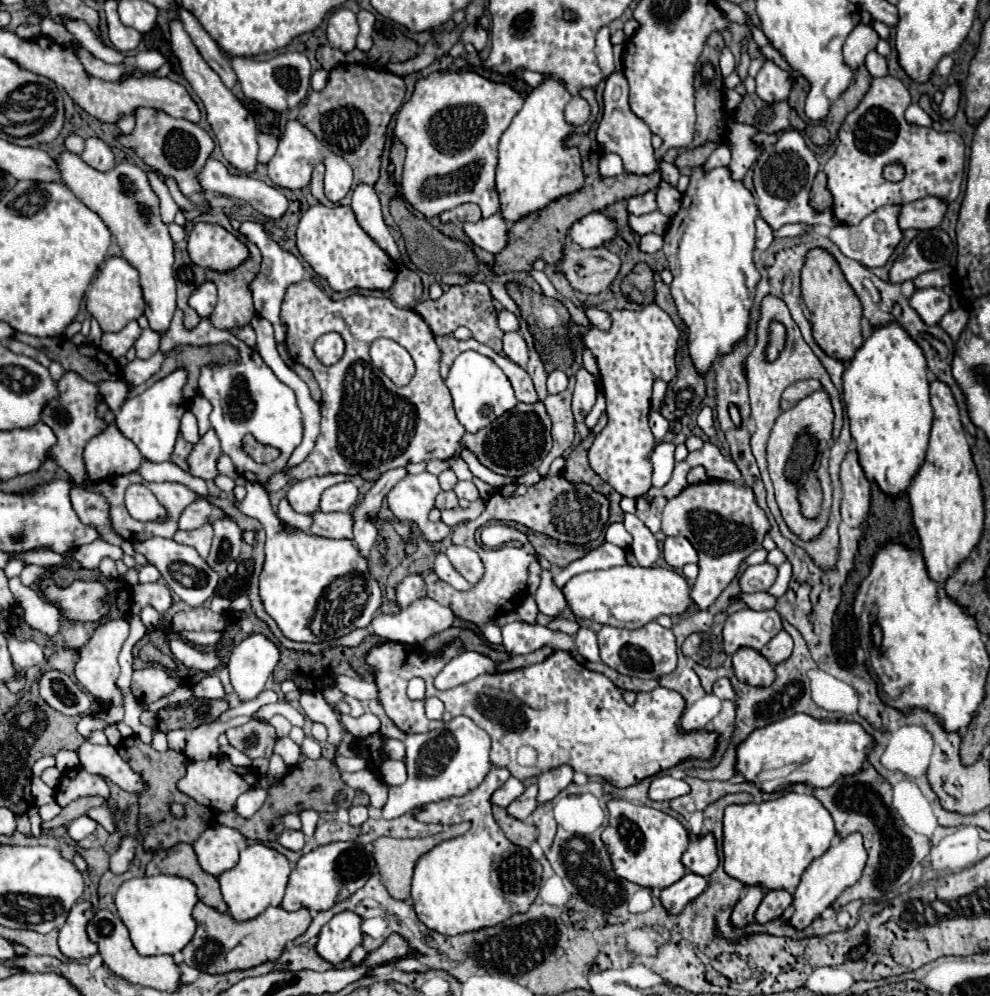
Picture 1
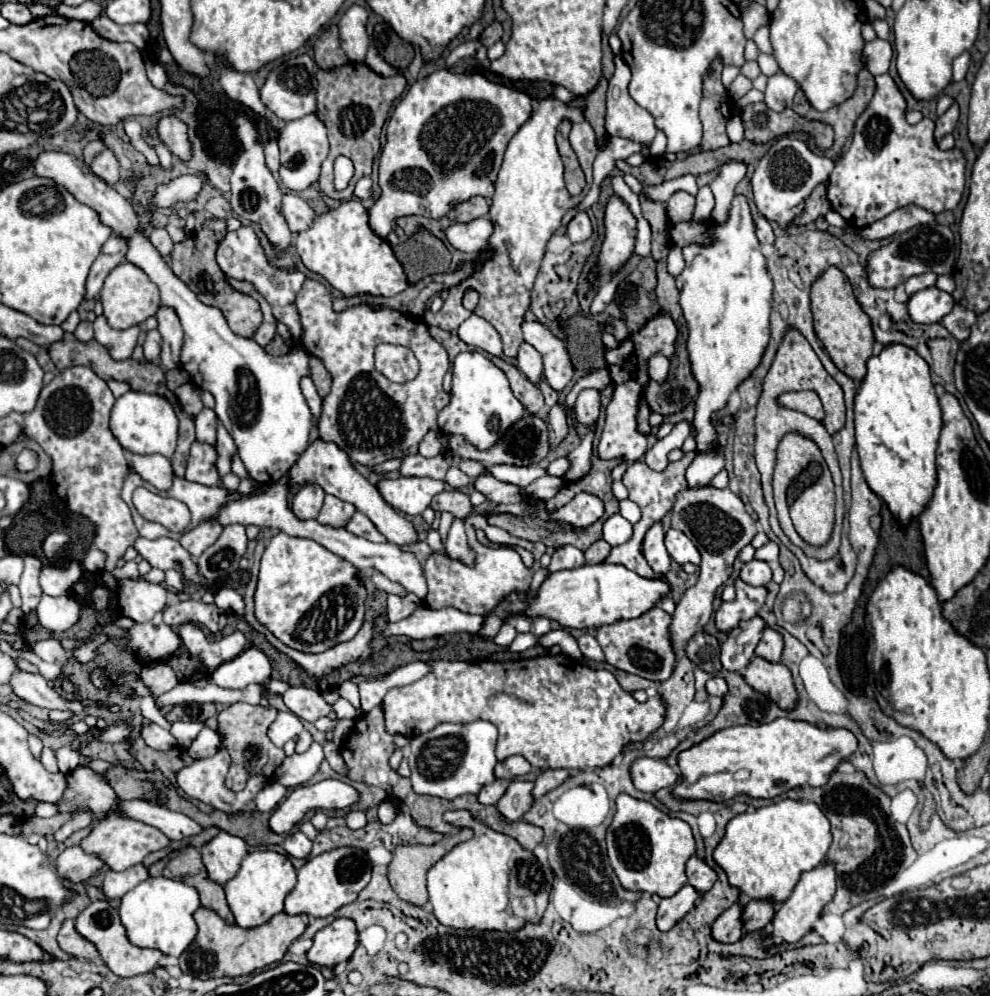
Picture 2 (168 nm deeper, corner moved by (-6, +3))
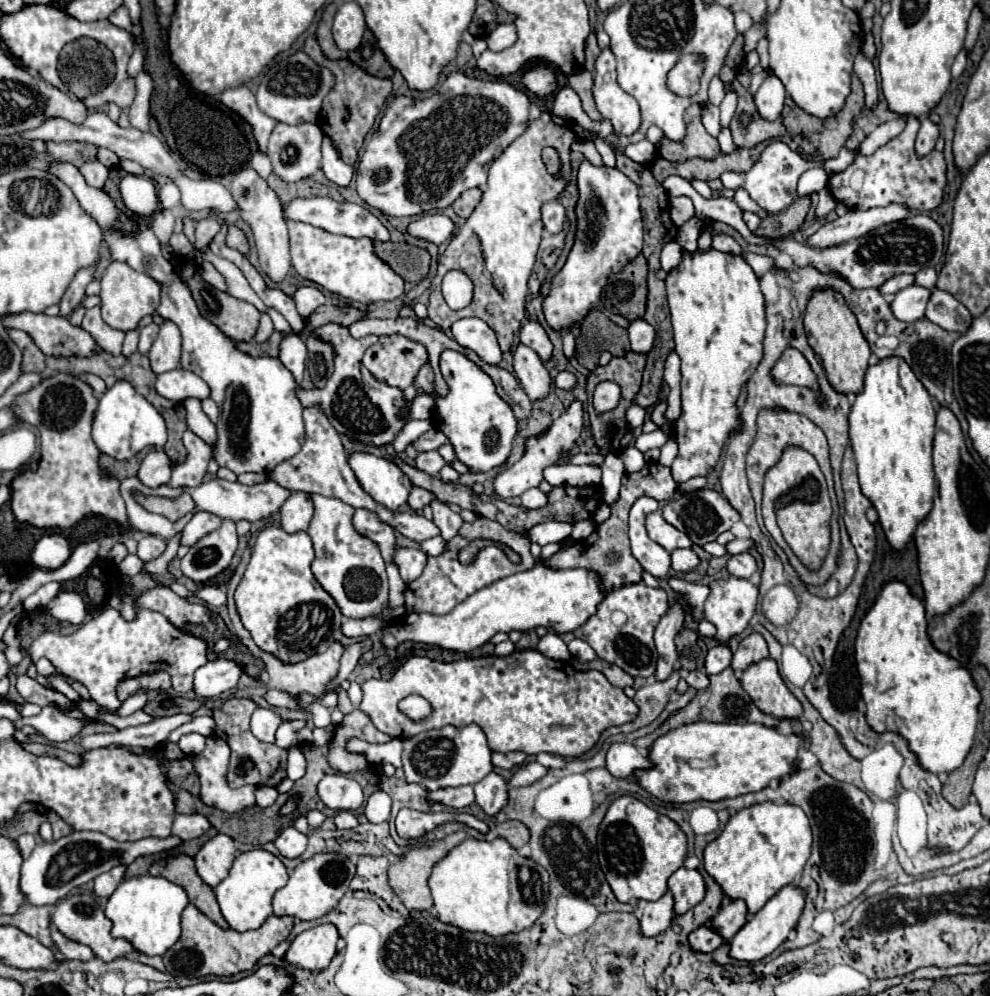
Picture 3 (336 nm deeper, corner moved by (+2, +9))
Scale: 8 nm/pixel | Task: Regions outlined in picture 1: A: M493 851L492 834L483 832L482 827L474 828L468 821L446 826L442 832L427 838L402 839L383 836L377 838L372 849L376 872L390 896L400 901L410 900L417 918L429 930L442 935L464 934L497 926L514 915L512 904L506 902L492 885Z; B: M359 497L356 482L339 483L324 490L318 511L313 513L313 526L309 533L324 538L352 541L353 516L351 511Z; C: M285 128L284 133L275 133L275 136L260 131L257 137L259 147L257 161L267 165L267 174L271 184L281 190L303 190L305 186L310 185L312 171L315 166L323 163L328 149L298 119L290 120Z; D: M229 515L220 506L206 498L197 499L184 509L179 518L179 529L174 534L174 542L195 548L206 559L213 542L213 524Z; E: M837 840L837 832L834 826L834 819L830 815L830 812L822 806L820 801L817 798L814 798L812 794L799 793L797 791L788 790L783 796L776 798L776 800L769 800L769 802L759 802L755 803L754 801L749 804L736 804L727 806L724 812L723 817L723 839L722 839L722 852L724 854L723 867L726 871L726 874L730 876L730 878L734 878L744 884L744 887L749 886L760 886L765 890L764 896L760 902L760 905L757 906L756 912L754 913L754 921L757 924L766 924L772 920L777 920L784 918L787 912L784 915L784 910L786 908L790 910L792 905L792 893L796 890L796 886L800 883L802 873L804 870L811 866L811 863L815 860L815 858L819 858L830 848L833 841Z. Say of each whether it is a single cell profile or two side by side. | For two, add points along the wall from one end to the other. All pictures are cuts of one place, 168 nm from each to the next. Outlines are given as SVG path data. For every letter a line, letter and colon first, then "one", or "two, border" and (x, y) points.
A: two, border (471, 826), (460, 835), (441, 841), (416, 862), (411, 877), (410, 899)
B: two, border (318, 511), (334, 511), (350, 511)
C: two, border (278, 134), (275, 152), (267, 162), (267, 165)
D: two, border (212, 525), (205, 523), (195, 529), (179, 529)
E: two, border (765, 891), (769, 889), (785, 889), (791, 893)

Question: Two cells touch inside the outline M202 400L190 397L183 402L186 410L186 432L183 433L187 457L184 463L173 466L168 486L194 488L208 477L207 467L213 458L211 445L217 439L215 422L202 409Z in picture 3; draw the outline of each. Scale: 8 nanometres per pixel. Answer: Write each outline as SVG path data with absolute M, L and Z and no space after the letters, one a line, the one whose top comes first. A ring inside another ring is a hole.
M190 397L183 402L186 410L187 428L197 433L198 437L212 445L217 439L217 428L215 422L209 419L202 409L202 400Z
M189 428L183 433L183 444L187 449L186 461L173 466L167 485L172 488L198 487L208 477L207 467L213 458L212 447Z

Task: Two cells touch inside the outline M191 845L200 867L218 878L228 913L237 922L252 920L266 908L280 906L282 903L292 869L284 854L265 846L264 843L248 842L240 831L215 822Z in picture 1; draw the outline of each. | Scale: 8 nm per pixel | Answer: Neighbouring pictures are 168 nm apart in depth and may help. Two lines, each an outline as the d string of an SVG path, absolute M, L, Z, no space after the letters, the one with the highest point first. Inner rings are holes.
M214 822L191 845L200 867L218 878L236 866L240 851L247 847L248 841L240 831Z
M248 842L240 851L239 862L228 872L218 876L221 894L228 906L228 913L237 922L252 920L268 907L280 906L291 873L290 861L284 854L265 846L264 843Z

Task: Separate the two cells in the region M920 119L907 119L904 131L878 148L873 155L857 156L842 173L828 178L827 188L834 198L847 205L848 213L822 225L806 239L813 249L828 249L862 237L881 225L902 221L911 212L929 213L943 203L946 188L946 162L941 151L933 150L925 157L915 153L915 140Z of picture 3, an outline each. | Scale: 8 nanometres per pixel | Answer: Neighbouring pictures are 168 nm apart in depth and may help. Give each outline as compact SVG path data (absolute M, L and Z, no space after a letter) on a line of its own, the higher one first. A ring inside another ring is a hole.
M907 119L904 131L898 137L882 145L873 155L857 156L846 171L831 175L827 188L834 198L849 210L900 204L916 213L936 211L945 196L947 164L941 151L933 150L925 157L916 155L915 140L920 127L920 119Z
M900 204L882 208L849 210L844 216L822 225L806 239L805 245L813 249L828 249L862 237L881 225L902 221L911 211Z

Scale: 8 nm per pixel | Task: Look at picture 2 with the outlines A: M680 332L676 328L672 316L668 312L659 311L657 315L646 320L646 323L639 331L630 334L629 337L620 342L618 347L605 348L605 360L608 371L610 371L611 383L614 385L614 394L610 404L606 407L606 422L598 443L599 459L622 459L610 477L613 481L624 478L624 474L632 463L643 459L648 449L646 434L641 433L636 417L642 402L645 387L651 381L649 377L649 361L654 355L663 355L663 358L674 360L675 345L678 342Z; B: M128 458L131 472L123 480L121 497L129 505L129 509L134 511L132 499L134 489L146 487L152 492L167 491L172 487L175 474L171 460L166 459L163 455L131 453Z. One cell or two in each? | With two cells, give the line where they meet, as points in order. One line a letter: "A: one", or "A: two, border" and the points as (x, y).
A: one
B: two, border (131, 472), (133, 471), (141, 478), (147, 480), (156, 490)

